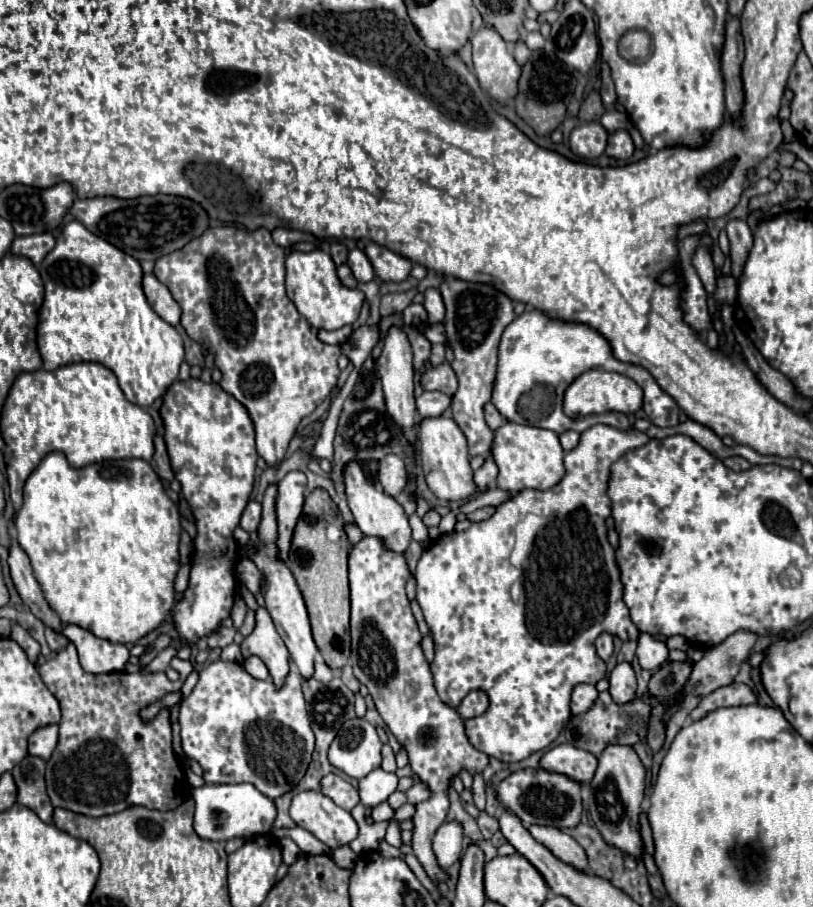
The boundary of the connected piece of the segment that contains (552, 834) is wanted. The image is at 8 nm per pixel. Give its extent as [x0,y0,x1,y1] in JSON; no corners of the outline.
[529,827,589,873]

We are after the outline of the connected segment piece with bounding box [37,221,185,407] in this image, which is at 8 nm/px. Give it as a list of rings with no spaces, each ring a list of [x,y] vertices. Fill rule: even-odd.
[[[71,221],[63,227],[53,251],[37,269],[45,287],[37,319],[37,347],[43,357],[43,369],[55,371],[67,363],[95,361],[115,373],[121,391],[131,403],[149,407],[155,399],[163,397],[167,387],[179,375],[179,365],[185,357],[183,339],[177,329],[165,323],[147,303],[141,287],[143,273],[139,263],[111,243],[87,231],[79,221]]]

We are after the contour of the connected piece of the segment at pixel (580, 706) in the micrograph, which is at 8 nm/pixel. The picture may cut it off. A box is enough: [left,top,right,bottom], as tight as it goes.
[571,683,597,715]

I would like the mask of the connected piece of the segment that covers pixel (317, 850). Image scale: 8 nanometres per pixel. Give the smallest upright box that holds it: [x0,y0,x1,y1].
[273,827,331,855]

